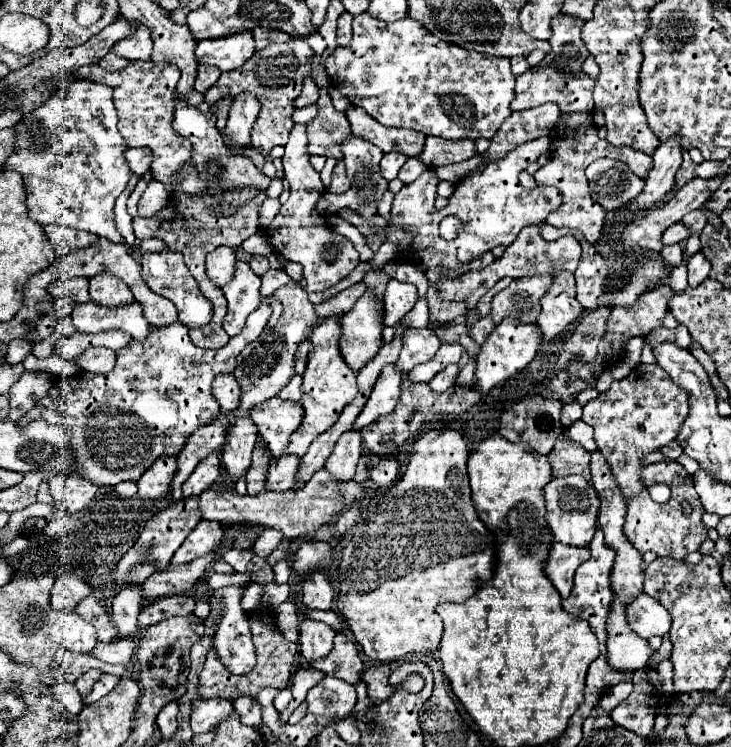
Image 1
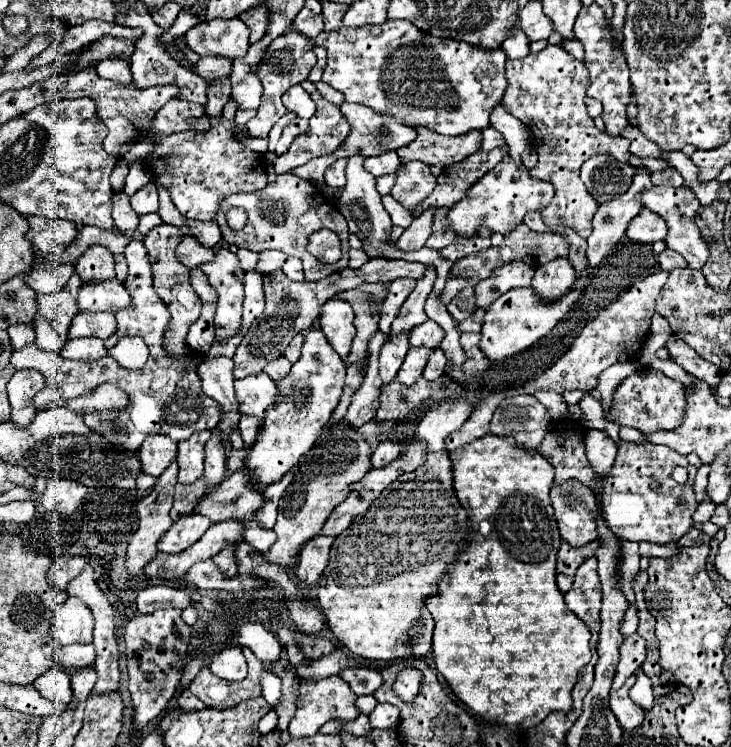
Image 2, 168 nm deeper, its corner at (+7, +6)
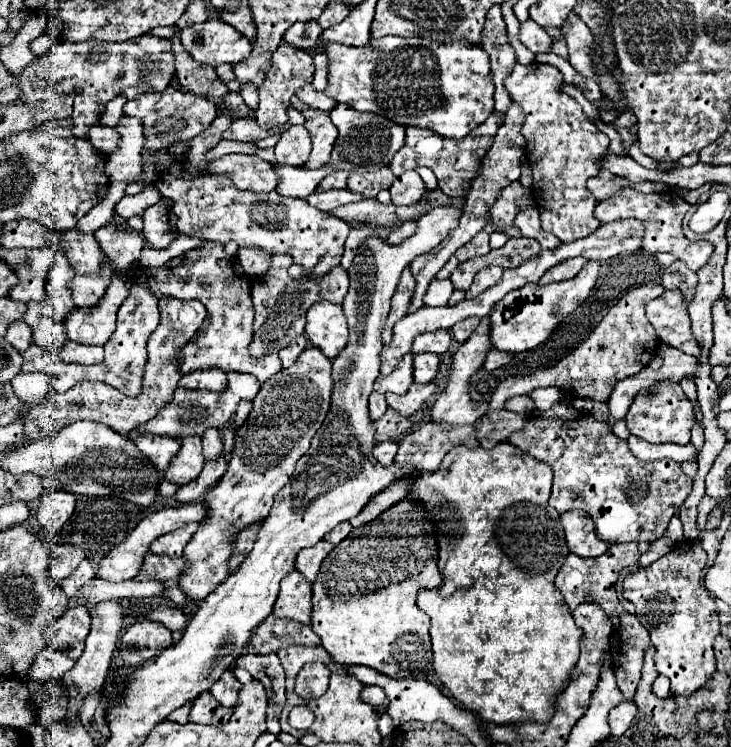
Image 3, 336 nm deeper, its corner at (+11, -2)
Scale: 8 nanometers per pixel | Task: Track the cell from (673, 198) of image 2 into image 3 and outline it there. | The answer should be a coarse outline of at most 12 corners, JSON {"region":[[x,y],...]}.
{"region":[[626,187],[598,203],[602,223],[642,219],[642,249],[672,253],[692,271],[714,247],[684,237],[690,203]]}

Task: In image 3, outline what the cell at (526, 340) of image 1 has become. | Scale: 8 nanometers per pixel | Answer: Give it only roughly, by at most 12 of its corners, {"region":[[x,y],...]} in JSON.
{"region":[[600,261],[562,283],[510,291],[492,311],[490,343],[538,347],[590,295]]}

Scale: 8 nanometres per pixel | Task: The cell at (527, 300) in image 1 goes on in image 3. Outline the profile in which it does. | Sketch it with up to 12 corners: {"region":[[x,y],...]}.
{"region":[[486,267],[474,277],[466,299],[500,283],[504,269]]}

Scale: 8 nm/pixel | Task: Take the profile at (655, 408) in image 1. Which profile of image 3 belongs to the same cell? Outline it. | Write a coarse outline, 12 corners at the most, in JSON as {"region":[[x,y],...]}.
{"region":[[678,383],[640,391],[626,415],[650,443],[690,443],[692,403]]}

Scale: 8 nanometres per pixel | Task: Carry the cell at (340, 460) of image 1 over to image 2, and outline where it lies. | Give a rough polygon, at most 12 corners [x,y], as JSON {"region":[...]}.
{"region":[[384,335],[370,343],[370,359],[362,385],[352,397],[346,421],[358,429],[374,419],[380,407],[382,379],[378,351]]}

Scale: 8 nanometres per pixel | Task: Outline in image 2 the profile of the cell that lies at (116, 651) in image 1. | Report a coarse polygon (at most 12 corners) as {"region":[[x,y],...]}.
{"region":[[66,645],[54,651],[60,669],[94,663],[94,645]]}

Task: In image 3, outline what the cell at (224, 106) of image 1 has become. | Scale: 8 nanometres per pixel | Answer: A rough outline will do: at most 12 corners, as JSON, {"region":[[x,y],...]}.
{"region":[[170,37],[178,83],[204,99],[228,93],[214,67],[196,63]]}

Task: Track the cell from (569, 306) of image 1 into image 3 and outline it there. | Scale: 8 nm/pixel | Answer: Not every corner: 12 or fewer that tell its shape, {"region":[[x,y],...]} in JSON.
{"region":[[584,257],[550,267],[538,285],[572,279],[586,263]]}

